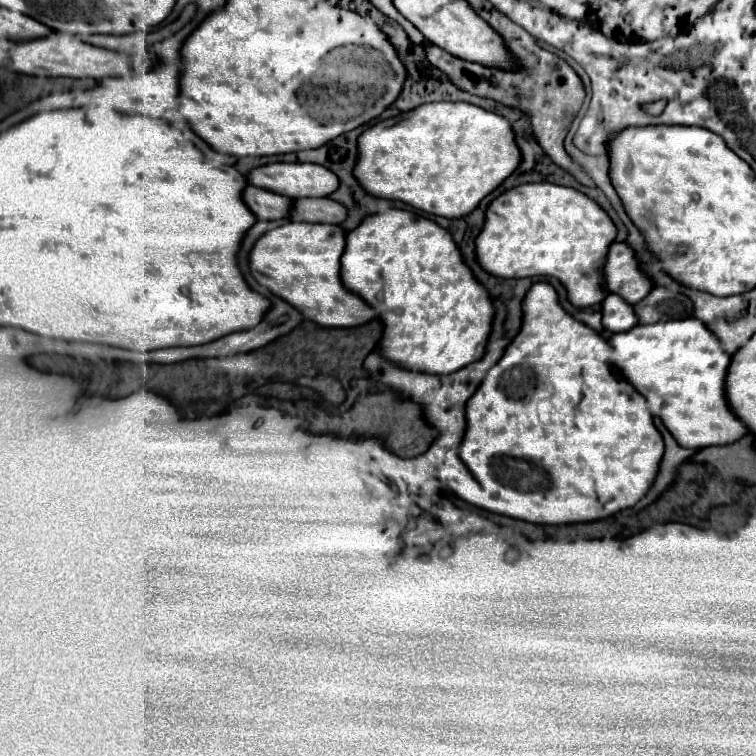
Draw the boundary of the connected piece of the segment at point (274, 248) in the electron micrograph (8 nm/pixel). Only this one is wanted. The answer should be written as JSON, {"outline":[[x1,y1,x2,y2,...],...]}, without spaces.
{"outline":[[286,222,256,242,250,254,250,270,262,286,298,308,308,320,330,328,360,326,378,318,378,312,342,284,340,256,344,246,346,232,342,226]]}

